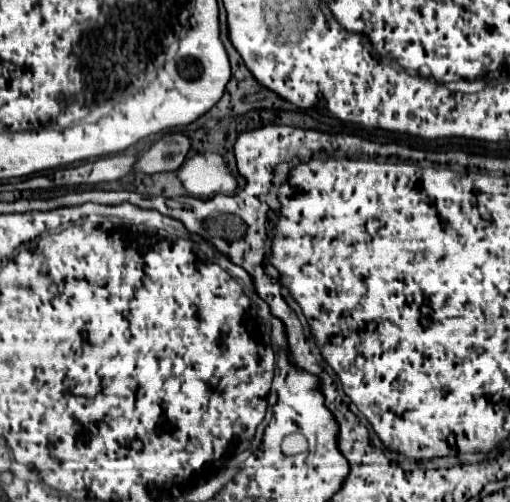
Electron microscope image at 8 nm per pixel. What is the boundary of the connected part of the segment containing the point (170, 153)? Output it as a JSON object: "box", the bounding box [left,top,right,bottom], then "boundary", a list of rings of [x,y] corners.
{"box":[133,133,189,173],"boundary":[[[181,133],[163,135],[157,143],[153,143],[143,155],[139,155],[137,165],[133,165],[135,173],[161,173],[161,171],[177,171],[189,151],[189,139]]]}

